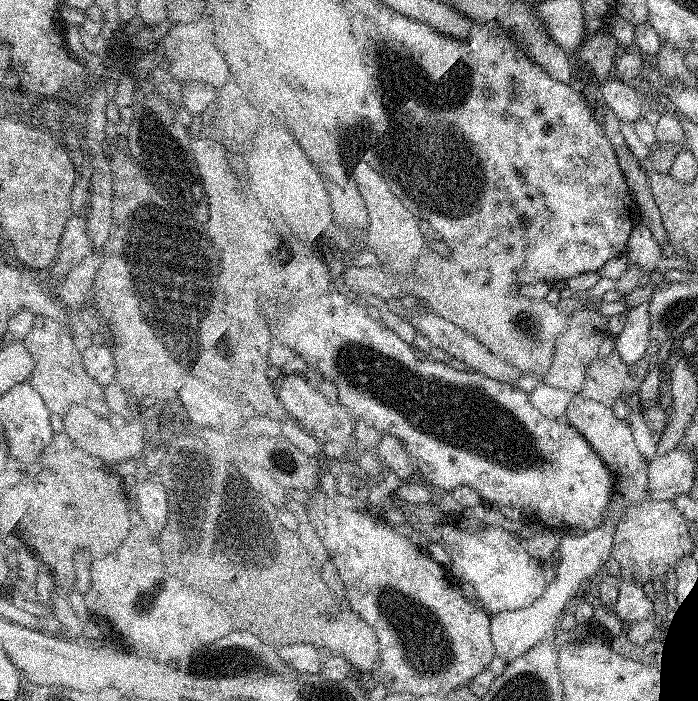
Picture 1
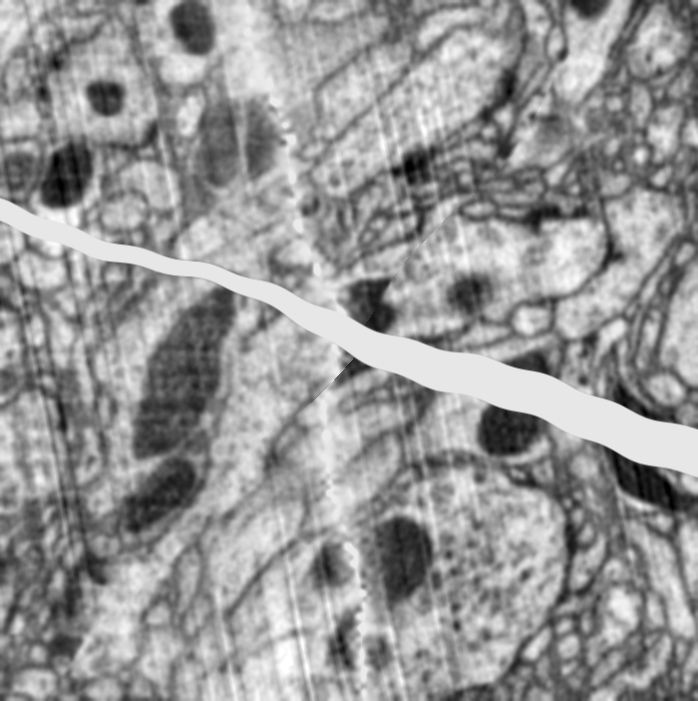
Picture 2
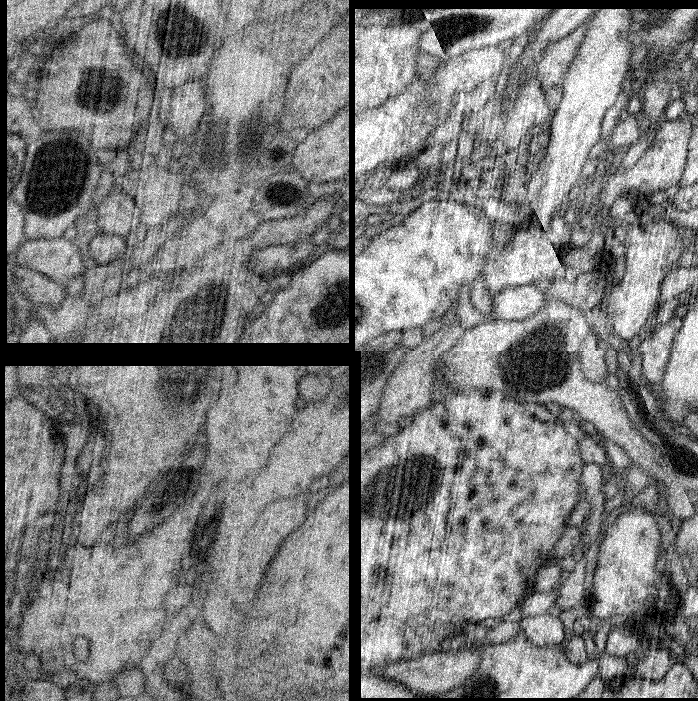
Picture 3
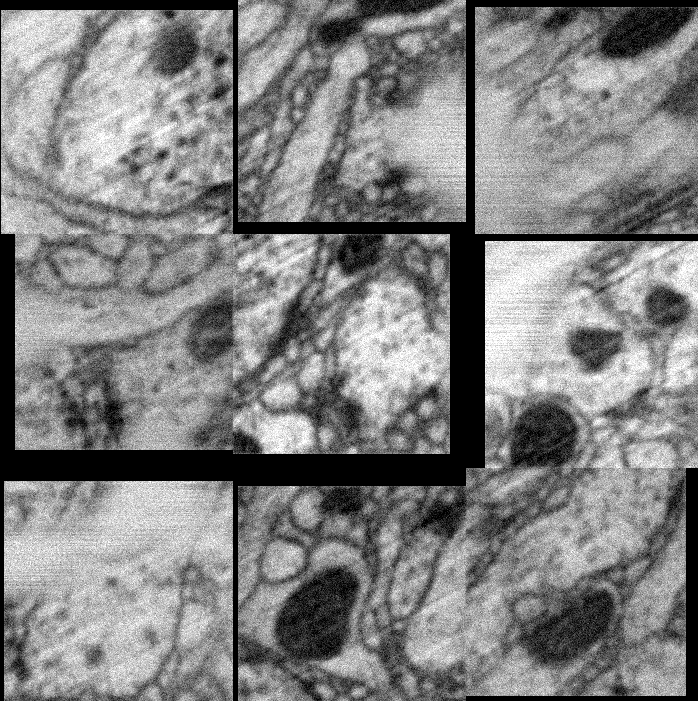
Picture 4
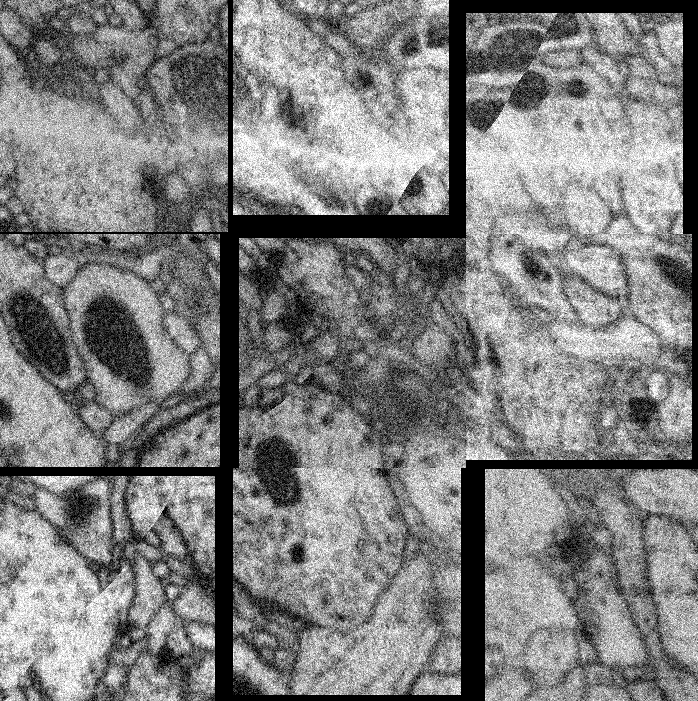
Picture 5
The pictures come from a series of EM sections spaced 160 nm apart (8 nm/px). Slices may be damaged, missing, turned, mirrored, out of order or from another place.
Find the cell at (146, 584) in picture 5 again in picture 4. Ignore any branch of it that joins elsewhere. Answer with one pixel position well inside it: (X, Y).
(284, 394)

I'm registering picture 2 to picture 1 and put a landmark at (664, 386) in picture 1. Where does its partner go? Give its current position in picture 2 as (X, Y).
(653, 360)

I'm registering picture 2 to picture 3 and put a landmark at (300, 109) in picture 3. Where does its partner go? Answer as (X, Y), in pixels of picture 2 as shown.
(312, 125)

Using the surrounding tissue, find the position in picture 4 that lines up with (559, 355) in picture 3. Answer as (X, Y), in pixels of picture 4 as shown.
(327, 627)

